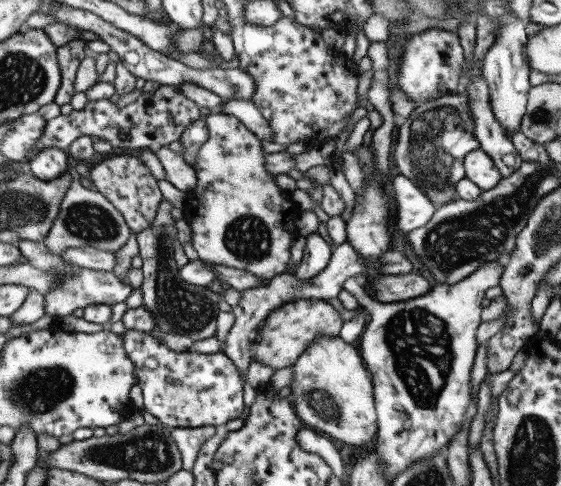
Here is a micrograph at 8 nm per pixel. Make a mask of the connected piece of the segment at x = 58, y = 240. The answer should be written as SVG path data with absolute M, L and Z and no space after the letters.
M68 155L66 171L71 175L72 181L69 188L62 196L58 213L47 231L43 243L46 250L55 256L61 257L66 248L91 247L97 250L115 252L119 250L131 235L128 224L124 221L122 214L97 191L85 189L79 183L74 164L76 161Z

